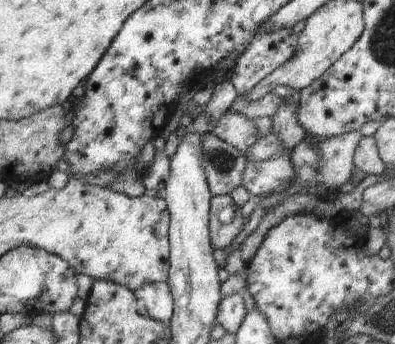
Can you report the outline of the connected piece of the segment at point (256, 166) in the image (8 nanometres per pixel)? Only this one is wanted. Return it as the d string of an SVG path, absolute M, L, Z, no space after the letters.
M284 152L276 159L268 161L248 160L242 176L243 186L252 194L261 196L272 194L283 183L294 183L296 174L289 156Z

